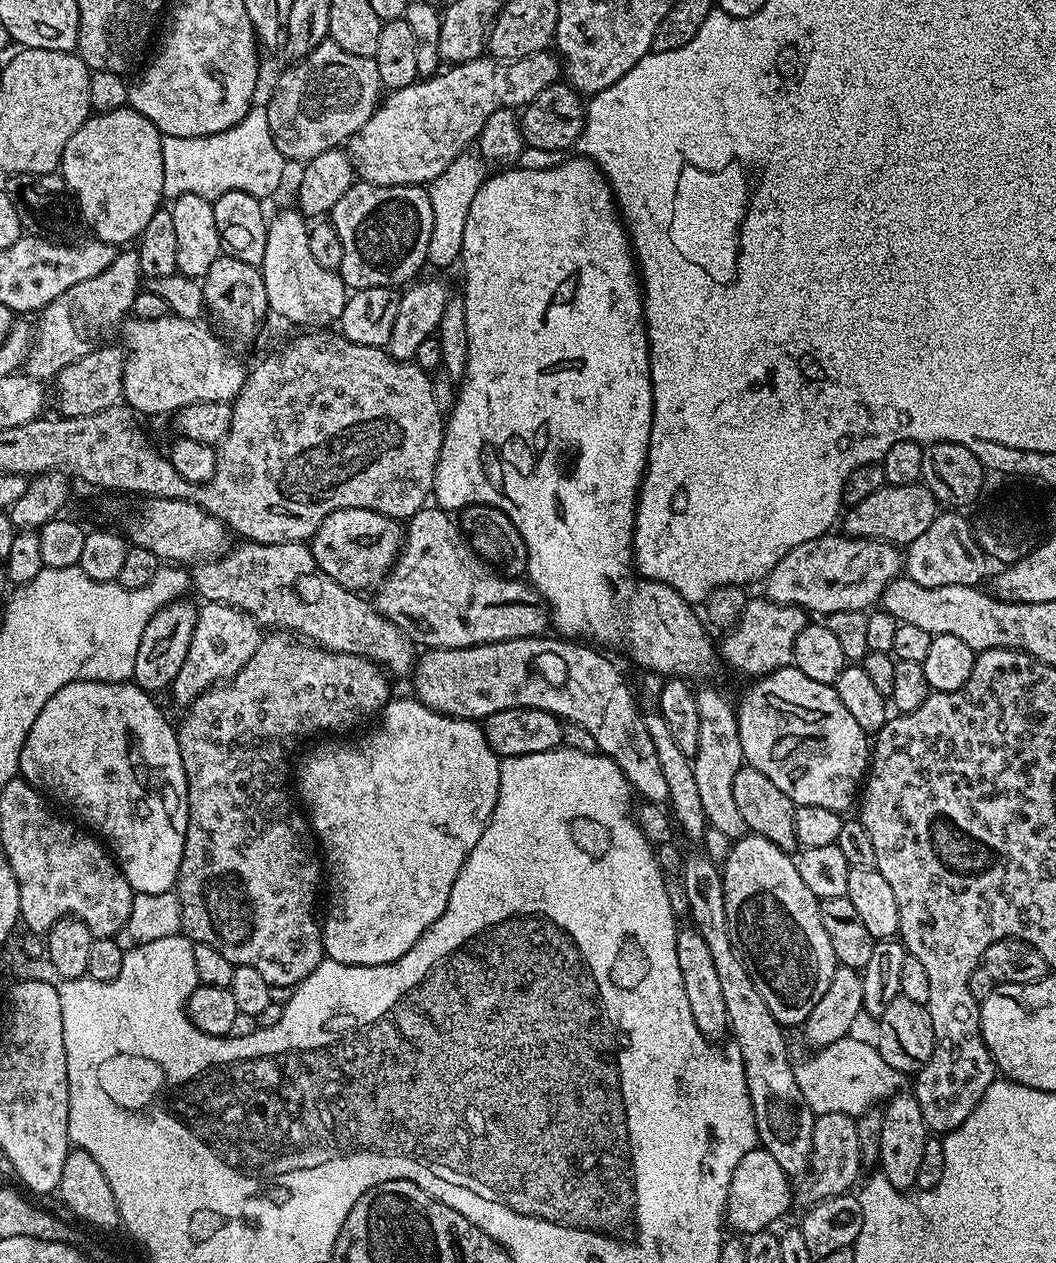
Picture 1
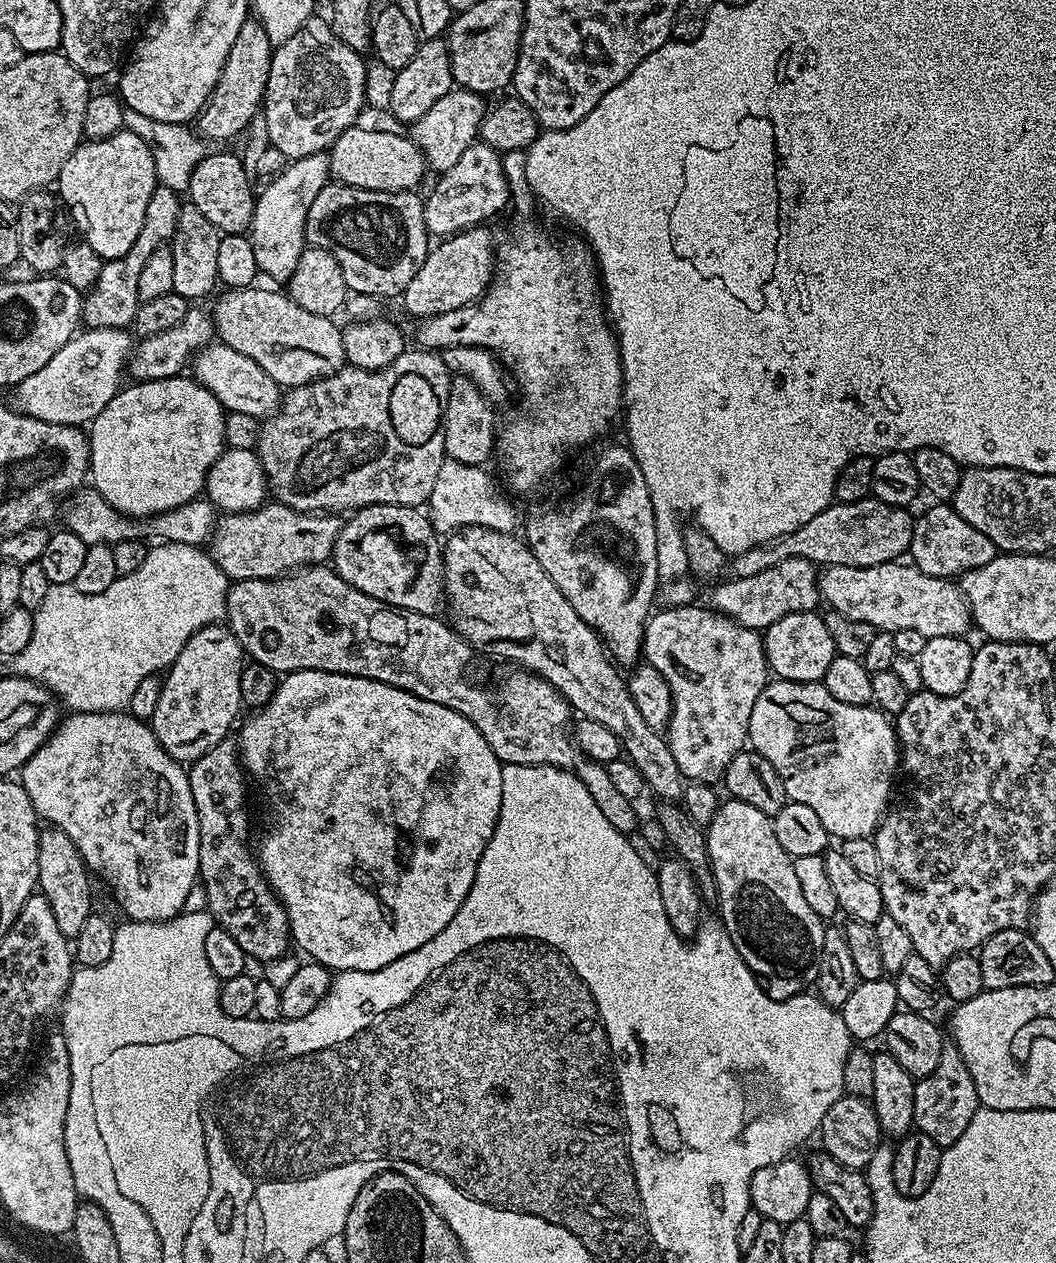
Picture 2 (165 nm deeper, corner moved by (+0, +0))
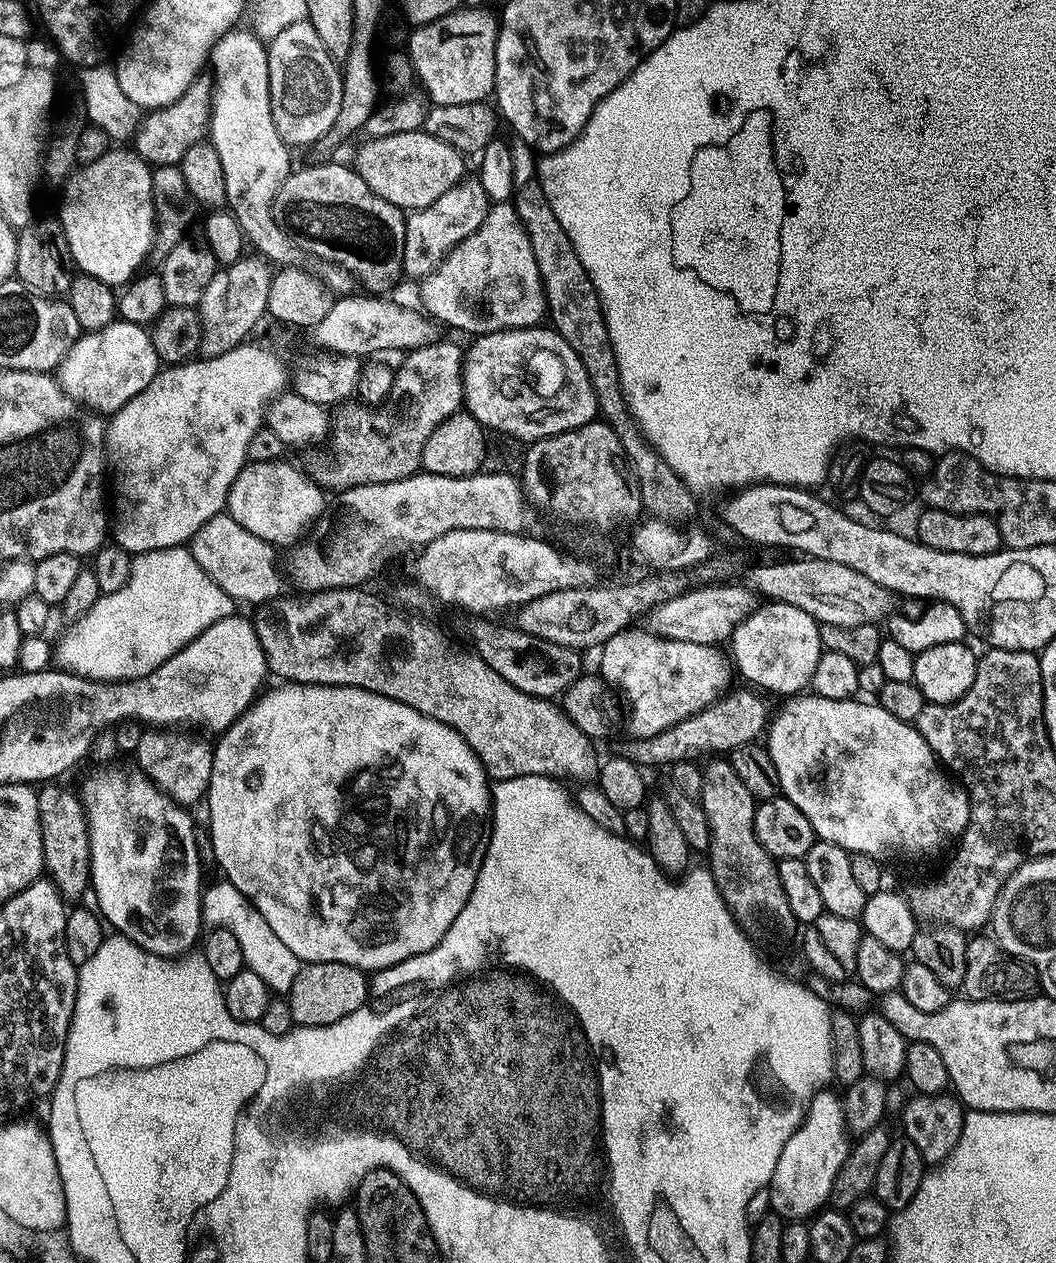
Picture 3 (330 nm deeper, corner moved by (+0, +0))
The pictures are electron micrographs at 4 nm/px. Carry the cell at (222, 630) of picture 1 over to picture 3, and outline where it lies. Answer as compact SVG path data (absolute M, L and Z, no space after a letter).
M145 730L138 742L134 753L135 763L139 766L144 775L156 783L157 788L168 793L177 804L189 806L205 799L210 774L212 773L212 754L214 748L211 743L199 740L196 736L187 736L184 730Z

